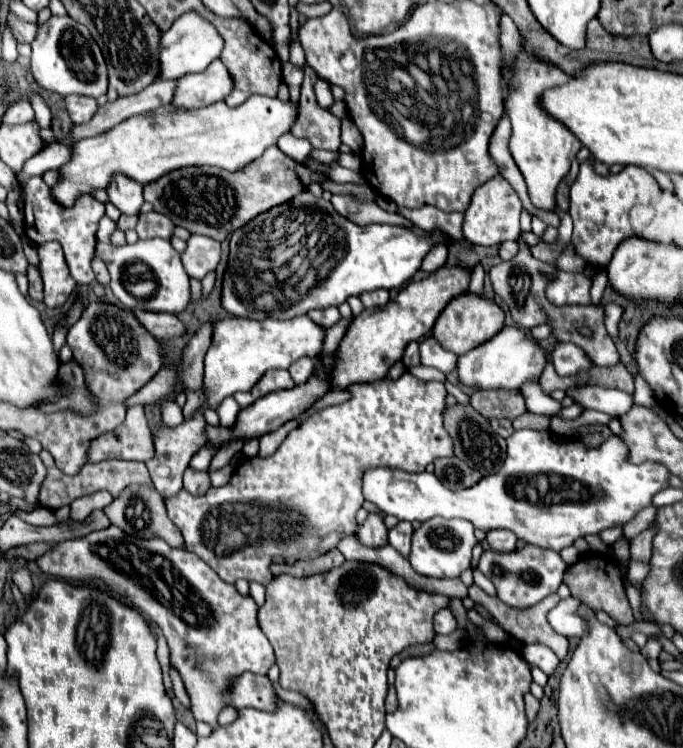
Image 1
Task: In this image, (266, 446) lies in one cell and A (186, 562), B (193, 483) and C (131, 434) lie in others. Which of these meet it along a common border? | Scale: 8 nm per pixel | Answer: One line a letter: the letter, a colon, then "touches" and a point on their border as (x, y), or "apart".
A: apart
B: apart
C: apart

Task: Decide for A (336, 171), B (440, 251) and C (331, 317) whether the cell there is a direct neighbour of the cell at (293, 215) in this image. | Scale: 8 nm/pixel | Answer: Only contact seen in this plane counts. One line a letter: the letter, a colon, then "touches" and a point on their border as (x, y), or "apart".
A: apart
B: touches (429, 250)
C: touches (321, 309)

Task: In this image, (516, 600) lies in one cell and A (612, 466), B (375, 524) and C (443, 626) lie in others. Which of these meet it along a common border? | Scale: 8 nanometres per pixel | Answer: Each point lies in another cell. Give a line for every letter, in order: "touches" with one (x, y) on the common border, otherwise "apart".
A: touches (540, 546)
B: apart
C: apart

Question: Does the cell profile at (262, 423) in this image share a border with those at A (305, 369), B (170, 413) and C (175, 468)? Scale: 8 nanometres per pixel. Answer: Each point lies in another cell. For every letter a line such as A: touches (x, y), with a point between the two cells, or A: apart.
A: touches (308, 378)
B: apart
C: touches (204, 433)

